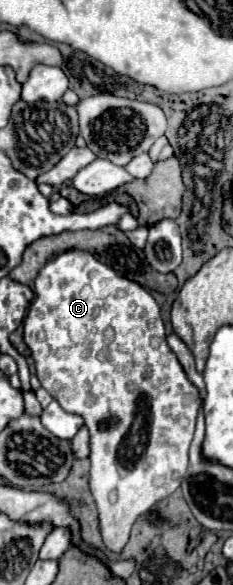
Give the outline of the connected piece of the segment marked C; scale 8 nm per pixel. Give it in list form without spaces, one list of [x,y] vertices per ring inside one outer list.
[[[85,250],[63,252],[63,254],[55,256],[53,260],[49,260],[39,270],[39,274],[35,278],[35,298],[33,298],[31,306],[29,306],[29,312],[27,312],[25,320],[23,320],[23,340],[29,346],[31,356],[35,360],[35,372],[37,372],[37,378],[39,378],[41,386],[61,404],[63,410],[79,414],[85,420],[85,426],[89,428],[89,446],[91,446],[91,454],[89,454],[89,460],[91,460],[89,488],[91,488],[91,494],[93,494],[97,510],[99,510],[103,542],[113,554],[121,554],[121,550],[125,548],[125,544],[129,540],[131,526],[135,524],[135,520],[141,514],[145,514],[147,510],[151,510],[159,500],[167,498],[169,494],[173,494],[181,486],[181,478],[185,476],[185,470],[187,470],[187,452],[189,452],[189,446],[191,446],[191,440],[193,440],[197,414],[199,414],[199,410],[203,406],[199,390],[189,382],[183,366],[177,360],[177,356],[167,346],[165,326],[163,326],[163,320],[161,320],[161,314],[159,314],[159,304],[155,302],[155,298],[145,288],[141,288],[139,284],[135,284],[135,282],[127,280],[125,276],[117,274],[113,268],[105,266],[91,252],[85,252]]]

